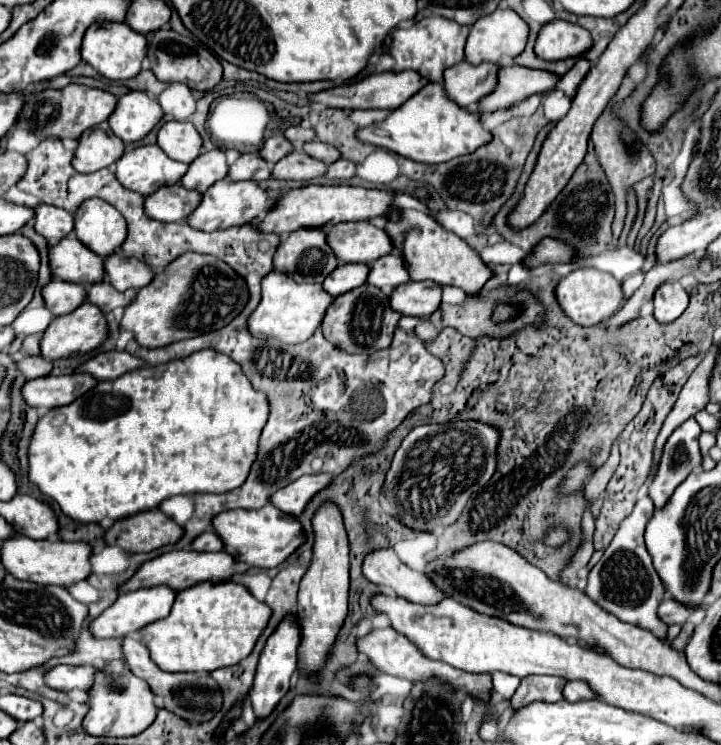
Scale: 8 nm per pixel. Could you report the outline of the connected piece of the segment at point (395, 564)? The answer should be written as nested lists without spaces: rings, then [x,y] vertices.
[[[379,549],[365,557],[363,573],[369,581],[385,587],[393,597],[409,599],[411,603],[433,605],[447,595],[437,591],[437,585],[421,571],[409,569],[393,549]]]

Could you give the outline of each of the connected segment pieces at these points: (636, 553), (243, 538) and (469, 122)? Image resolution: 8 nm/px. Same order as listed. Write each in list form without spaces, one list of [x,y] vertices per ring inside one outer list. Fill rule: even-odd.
[[[647,495],[637,501],[633,513],[619,525],[619,531],[613,537],[611,545],[605,549],[603,557],[599,559],[599,563],[591,569],[591,573],[589,573],[589,585],[587,585],[585,593],[595,603],[599,603],[605,611],[611,611],[621,621],[645,627],[653,635],[665,639],[667,625],[661,623],[661,619],[657,617],[659,595],[665,593],[665,587],[663,587],[661,579],[657,577],[657,573],[653,569],[651,555],[647,553],[645,541],[643,541],[645,525],[651,519],[653,511],[655,511],[653,509],[653,501]]]
[[[271,503],[259,511],[223,511],[213,519],[213,529],[225,541],[225,551],[251,569],[273,569],[305,543],[299,519],[281,513]]]
[[[441,83],[425,85],[409,99],[409,103],[397,107],[383,121],[357,131],[357,137],[363,143],[385,147],[419,163],[445,163],[449,159],[469,155],[485,143],[491,143],[491,131],[481,125],[481,115],[457,107],[445,95],[445,87]]]

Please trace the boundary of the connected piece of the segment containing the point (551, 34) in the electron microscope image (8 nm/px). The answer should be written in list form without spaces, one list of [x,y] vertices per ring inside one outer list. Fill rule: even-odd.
[[[551,21],[539,31],[535,53],[545,61],[559,61],[567,57],[581,57],[593,47],[593,37],[581,25],[569,21]]]

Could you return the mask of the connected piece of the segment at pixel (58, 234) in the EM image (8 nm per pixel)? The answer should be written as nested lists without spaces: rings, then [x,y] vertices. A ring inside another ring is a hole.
[[[51,205],[35,207],[35,231],[49,243],[59,243],[63,237],[71,235],[73,215]]]

